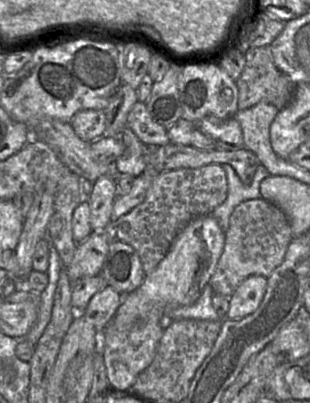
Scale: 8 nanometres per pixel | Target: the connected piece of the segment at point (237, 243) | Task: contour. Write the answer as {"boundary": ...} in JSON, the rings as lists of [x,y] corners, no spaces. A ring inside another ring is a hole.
{"boundary":[[[264,199],[247,200],[239,204],[230,218],[225,246],[209,284],[214,294],[229,298],[249,276],[267,278],[284,260],[294,237],[287,215],[275,204]]]}

